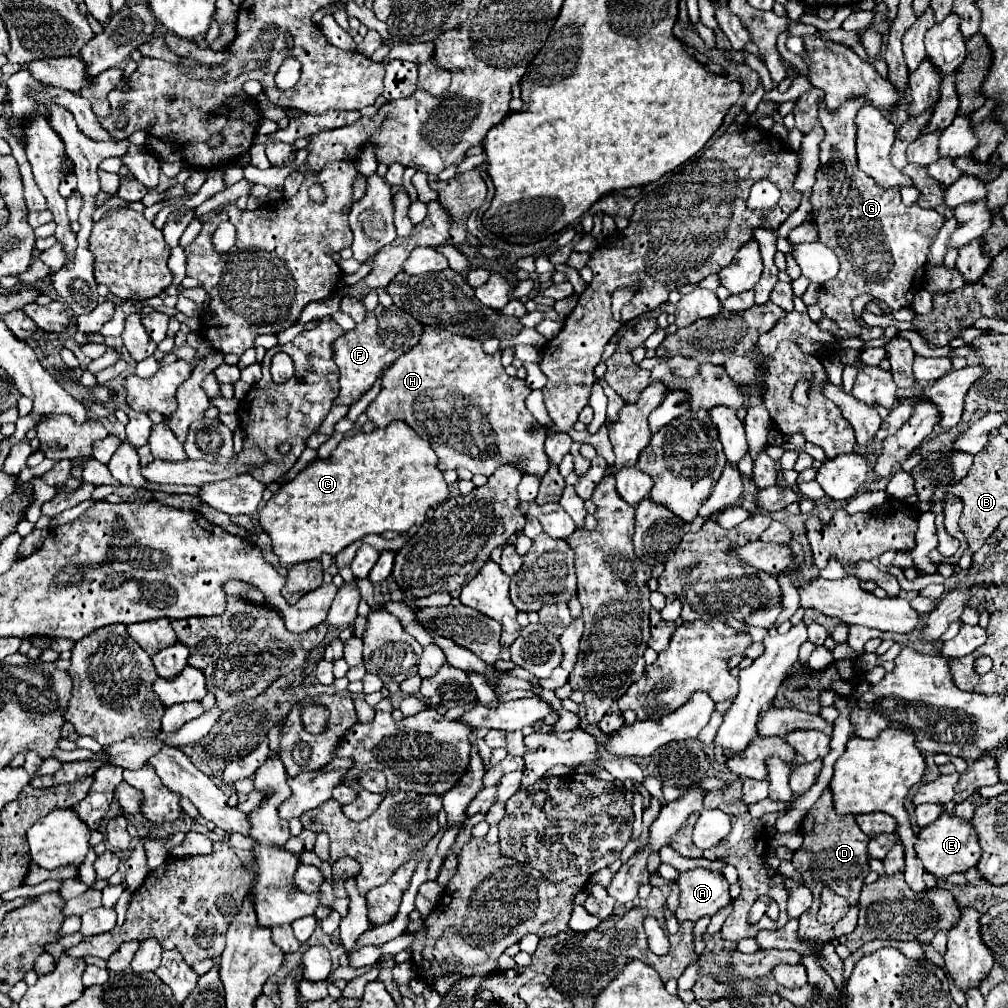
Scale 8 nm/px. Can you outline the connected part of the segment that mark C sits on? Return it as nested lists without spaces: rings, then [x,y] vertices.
[[[396,421],[386,429],[374,429],[372,433],[360,431],[354,437],[340,441],[328,459],[308,463],[306,469],[302,469],[292,481],[284,483],[260,511],[258,523],[264,533],[270,535],[274,553],[278,555],[282,567],[320,559],[322,553],[334,557],[368,533],[406,533],[412,527],[420,527],[426,519],[426,511],[440,505],[450,495],[436,461],[438,457],[432,447],[428,447],[428,441],[420,439],[420,435],[416,435],[416,431],[412,431],[406,423]]]

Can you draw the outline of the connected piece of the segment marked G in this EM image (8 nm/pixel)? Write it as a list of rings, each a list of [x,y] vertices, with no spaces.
[[[848,99],[836,111],[820,109],[818,119],[820,119],[822,127],[826,131],[826,137],[820,143],[820,167],[818,167],[818,173],[816,173],[816,185],[814,185],[812,195],[810,195],[812,219],[818,227],[818,239],[824,245],[832,247],[832,251],[836,251],[836,255],[840,259],[840,273],[834,279],[830,279],[828,283],[820,285],[818,307],[840,329],[848,331],[857,338],[860,337],[861,328],[857,324],[853,313],[852,301],[854,301],[854,297],[858,297],[862,293],[868,293],[874,299],[884,301],[892,311],[900,311],[902,307],[912,305],[914,295],[922,289],[922,283],[924,283],[930,239],[944,225],[944,217],[940,213],[936,213],[934,209],[922,209],[918,205],[906,207],[902,203],[898,187],[882,189],[874,183],[874,179],[870,179],[868,175],[864,175],[858,169],[856,147],[854,147],[854,139],[856,139],[854,117],[856,117],[856,113],[862,105],[864,105],[864,99]]]

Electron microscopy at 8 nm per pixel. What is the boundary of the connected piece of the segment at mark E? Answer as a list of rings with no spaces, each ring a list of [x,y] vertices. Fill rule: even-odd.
[[[944,811],[934,823],[920,829],[918,841],[916,841],[916,855],[924,863],[924,869],[940,879],[944,879],[952,873],[964,873],[970,867],[974,867],[980,859],[978,835],[968,821],[958,819],[958,817]]]

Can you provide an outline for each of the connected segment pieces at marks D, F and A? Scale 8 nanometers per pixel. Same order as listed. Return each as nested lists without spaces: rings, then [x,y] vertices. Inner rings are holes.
[[[824,789],[820,799],[814,803],[814,807],[808,811],[808,815],[804,817],[802,825],[800,825],[800,833],[804,835],[804,843],[802,847],[794,853],[792,863],[794,867],[800,871],[800,875],[806,881],[806,887],[816,895],[816,899],[820,897],[820,891],[824,887],[832,889],[834,893],[842,895],[848,899],[850,903],[850,911],[844,919],[840,919],[834,927],[826,927],[820,925],[816,919],[816,911],[818,911],[818,901],[814,901],[814,905],[808,909],[808,913],[804,913],[800,917],[800,937],[806,939],[816,939],[820,943],[828,943],[834,937],[840,935],[848,935],[854,927],[856,927],[856,919],[858,919],[858,897],[860,897],[860,889],[864,885],[864,875],[870,873],[870,865],[868,865],[868,841],[870,837],[866,833],[862,833],[862,829],[856,823],[854,815],[838,815],[832,809],[832,799],[830,799],[830,791]]]
[[[378,305],[370,311],[364,323],[356,325],[356,329],[348,331],[334,343],[334,363],[340,367],[340,395],[334,405],[354,405],[368,389],[372,389],[376,379],[380,379],[384,367],[392,365],[420,341],[420,331],[424,331],[424,323],[400,311],[396,305],[390,309]]]
[[[684,871],[684,875],[680,875],[674,883],[682,891],[682,901],[676,909],[678,921],[698,921],[700,917],[712,917],[722,907],[730,905],[728,881],[716,871]]]

